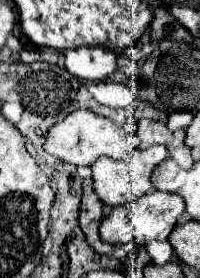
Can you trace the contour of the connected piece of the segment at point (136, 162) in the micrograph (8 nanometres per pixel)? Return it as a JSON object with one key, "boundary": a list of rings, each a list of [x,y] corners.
{"boundary":[[[153,145],[149,149],[135,149],[119,161],[99,157],[99,161],[95,161],[91,165],[93,185],[95,185],[95,191],[99,193],[99,199],[105,201],[105,205],[117,207],[117,205],[123,205],[123,203],[129,203],[129,201],[143,197],[145,193],[151,191],[151,173],[157,167],[157,163],[161,163],[163,159],[167,159],[165,145]]]}

